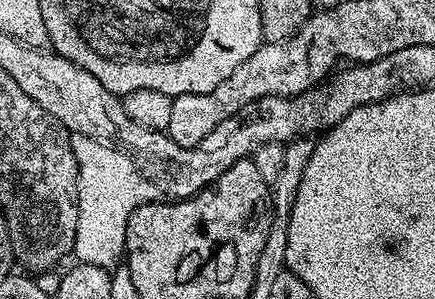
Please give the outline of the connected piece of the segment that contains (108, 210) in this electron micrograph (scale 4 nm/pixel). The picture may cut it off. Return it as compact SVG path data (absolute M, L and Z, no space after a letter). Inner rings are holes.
M72 135L77 161L77 223L72 253L78 263L105 266L125 257L125 223L136 206L154 197L155 187L137 171L132 158L120 148L102 144L97 138Z

